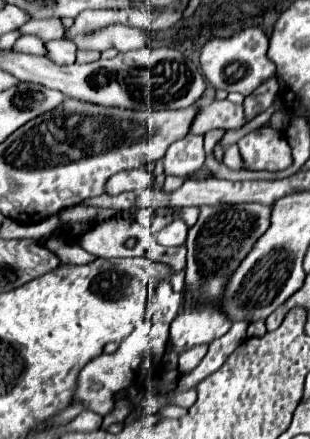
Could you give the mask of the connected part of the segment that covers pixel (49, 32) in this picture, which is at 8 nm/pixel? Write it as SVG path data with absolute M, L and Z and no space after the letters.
M31 20L17 30L19 30L19 34L33 34L33 36L41 38L43 42L65 36L65 28L63 28L61 20Z

